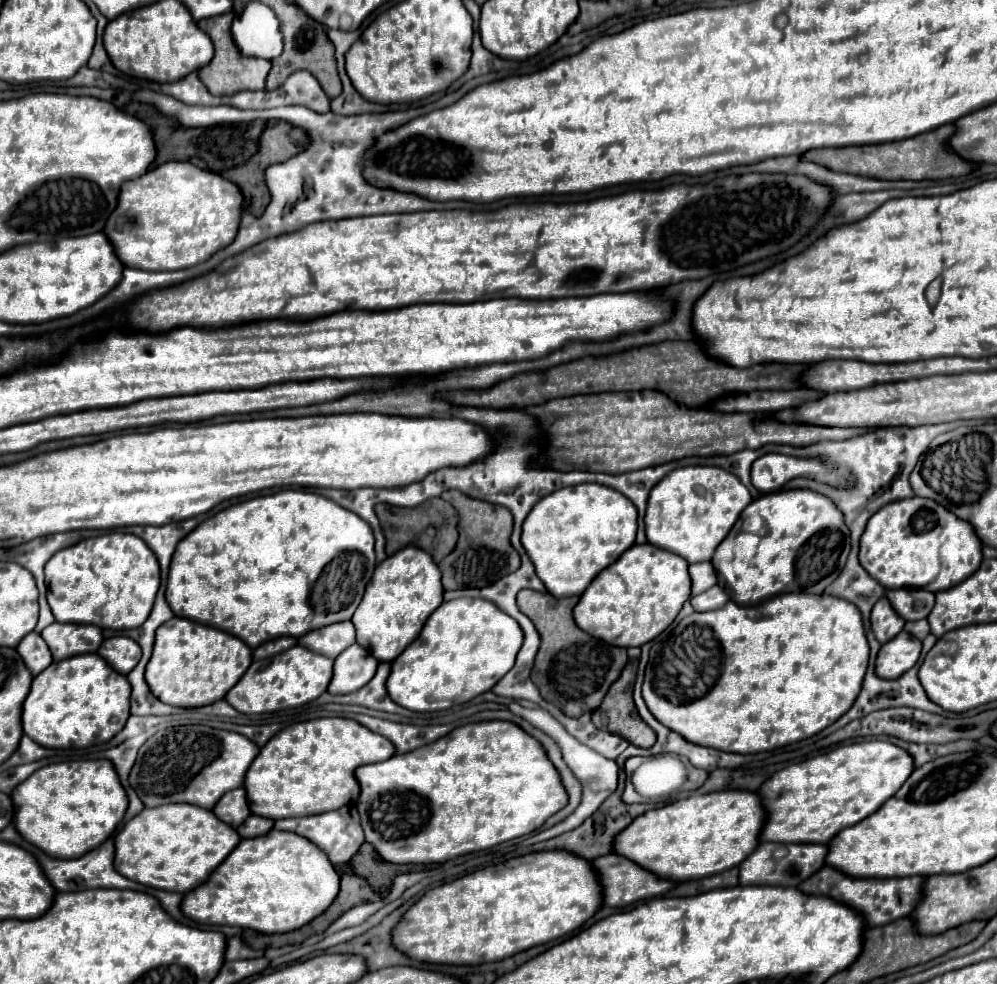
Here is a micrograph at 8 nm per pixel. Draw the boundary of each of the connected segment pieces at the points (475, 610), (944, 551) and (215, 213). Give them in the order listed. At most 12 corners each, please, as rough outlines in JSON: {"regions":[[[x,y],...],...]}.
{"regions":[[[443,602],[391,662],[413,712],[491,690],[521,626],[493,602]],[[919,496],[875,512],[861,566],[941,592],[979,568],[969,522]],[[189,162],[123,182],[123,266],[181,270],[233,242],[243,196]]]}

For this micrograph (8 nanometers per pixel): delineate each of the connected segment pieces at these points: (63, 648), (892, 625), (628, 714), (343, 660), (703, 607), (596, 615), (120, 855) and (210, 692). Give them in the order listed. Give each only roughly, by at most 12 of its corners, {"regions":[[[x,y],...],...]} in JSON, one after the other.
{"regions":[[[53,622],[43,628],[53,660],[97,652],[101,628]],[[881,598],[871,612],[879,644],[895,638],[905,620]],[[637,660],[611,684],[591,722],[599,730],[651,748],[655,732],[631,698]],[[359,644],[335,658],[327,692],[351,694],[375,676],[379,662]],[[719,586],[693,596],[695,612],[717,610],[729,596]],[[631,546],[581,594],[577,626],[657,638],[691,596],[687,562]],[[143,808],[117,832],[113,866],[185,894],[239,840],[211,810]],[[173,616],[157,630],[145,680],[161,702],[225,698],[251,648]]]}

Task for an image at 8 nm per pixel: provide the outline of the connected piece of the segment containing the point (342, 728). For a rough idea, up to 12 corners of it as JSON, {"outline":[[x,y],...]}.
{"outline":[[347,718],[279,730],[243,788],[255,816],[337,810],[395,754]]}

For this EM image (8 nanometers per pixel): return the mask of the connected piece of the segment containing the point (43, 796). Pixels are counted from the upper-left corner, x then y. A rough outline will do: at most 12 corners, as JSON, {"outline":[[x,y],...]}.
{"outline":[[109,760],[43,766],[11,792],[15,830],[55,858],[115,832]]}

